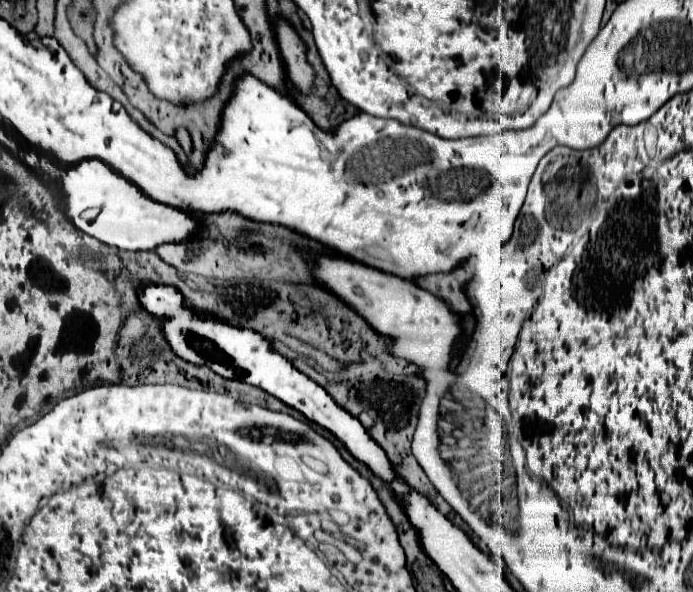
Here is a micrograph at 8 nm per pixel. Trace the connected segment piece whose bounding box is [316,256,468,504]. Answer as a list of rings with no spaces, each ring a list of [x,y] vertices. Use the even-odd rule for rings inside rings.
[[[324,256],[324,260],[316,264],[316,276],[320,276],[320,284],[324,284],[328,292],[336,294],[342,302],[346,302],[356,314],[360,314],[376,334],[386,336],[388,354],[416,364],[420,368],[418,376],[426,381],[426,395],[420,406],[418,426],[412,440],[414,458],[448,504],[468,502],[464,500],[464,496],[460,496],[452,470],[444,464],[438,452],[440,400],[442,394],[448,392],[448,386],[452,386],[457,379],[449,364],[452,346],[462,332],[460,314],[454,312],[446,300],[440,300],[438,296],[416,286],[410,280],[396,278],[388,272],[376,270],[344,256],[336,258],[338,260],[332,260],[332,256]]]

